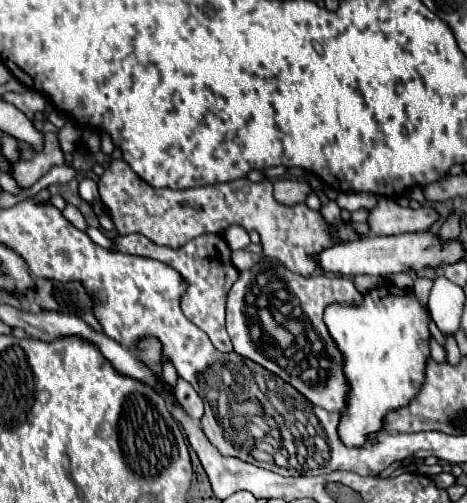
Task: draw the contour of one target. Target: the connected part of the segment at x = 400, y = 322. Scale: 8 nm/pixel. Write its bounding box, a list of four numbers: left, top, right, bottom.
[323,283,431,447]

